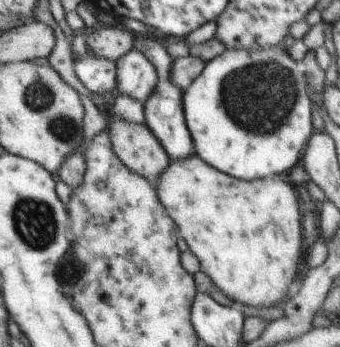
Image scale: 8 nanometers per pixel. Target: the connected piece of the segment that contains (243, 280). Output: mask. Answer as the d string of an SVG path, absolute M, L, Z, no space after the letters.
M198 155L170 161L155 183L157 195L172 217L182 236L200 261L204 271L215 286L234 300L248 306L274 306L290 290L292 280L298 274L300 252L302 250L301 212L298 200L290 184L278 176L262 180L238 180L206 164Z

